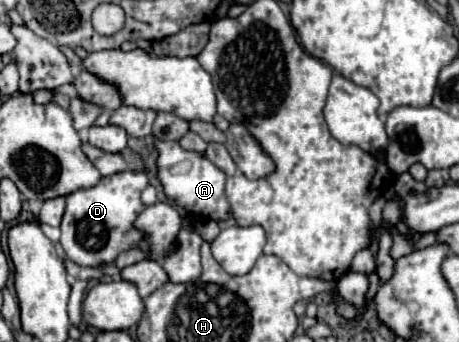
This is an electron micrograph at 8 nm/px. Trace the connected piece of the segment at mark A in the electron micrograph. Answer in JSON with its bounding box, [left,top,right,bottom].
[155,137,231,221]

